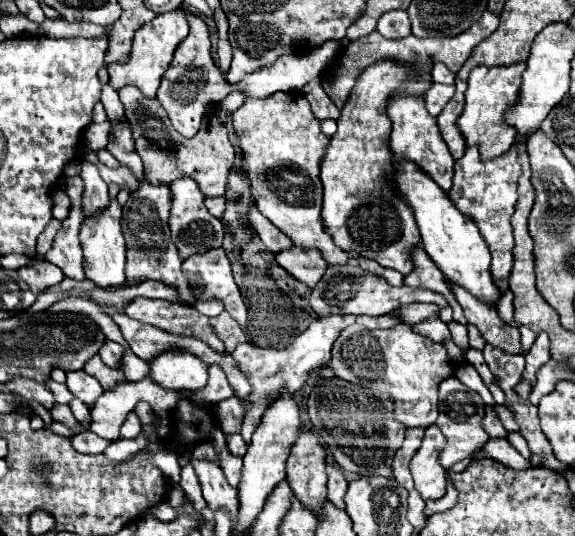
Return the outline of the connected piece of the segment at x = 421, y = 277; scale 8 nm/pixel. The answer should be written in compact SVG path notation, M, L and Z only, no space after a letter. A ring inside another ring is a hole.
M416 245L416 247L412 247L410 259L414 263L414 269L412 269L410 275L404 277L404 283L410 285L410 287L424 287L424 289L432 289L436 293L444 293L448 297L448 303L450 303L452 311L454 311L454 321L466 325L468 321L466 321L464 313L462 313L460 305L456 303L454 295L448 291L448 283L446 283L442 271L434 265L434 261L426 255L426 251Z

